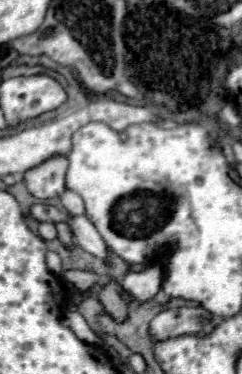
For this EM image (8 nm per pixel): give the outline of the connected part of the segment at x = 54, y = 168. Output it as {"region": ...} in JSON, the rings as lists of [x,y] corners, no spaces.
{"region":[[[54,156],[44,164],[24,172],[24,184],[28,192],[40,200],[56,198],[66,190],[66,184],[64,184],[66,168],[68,168],[66,156]]]}

